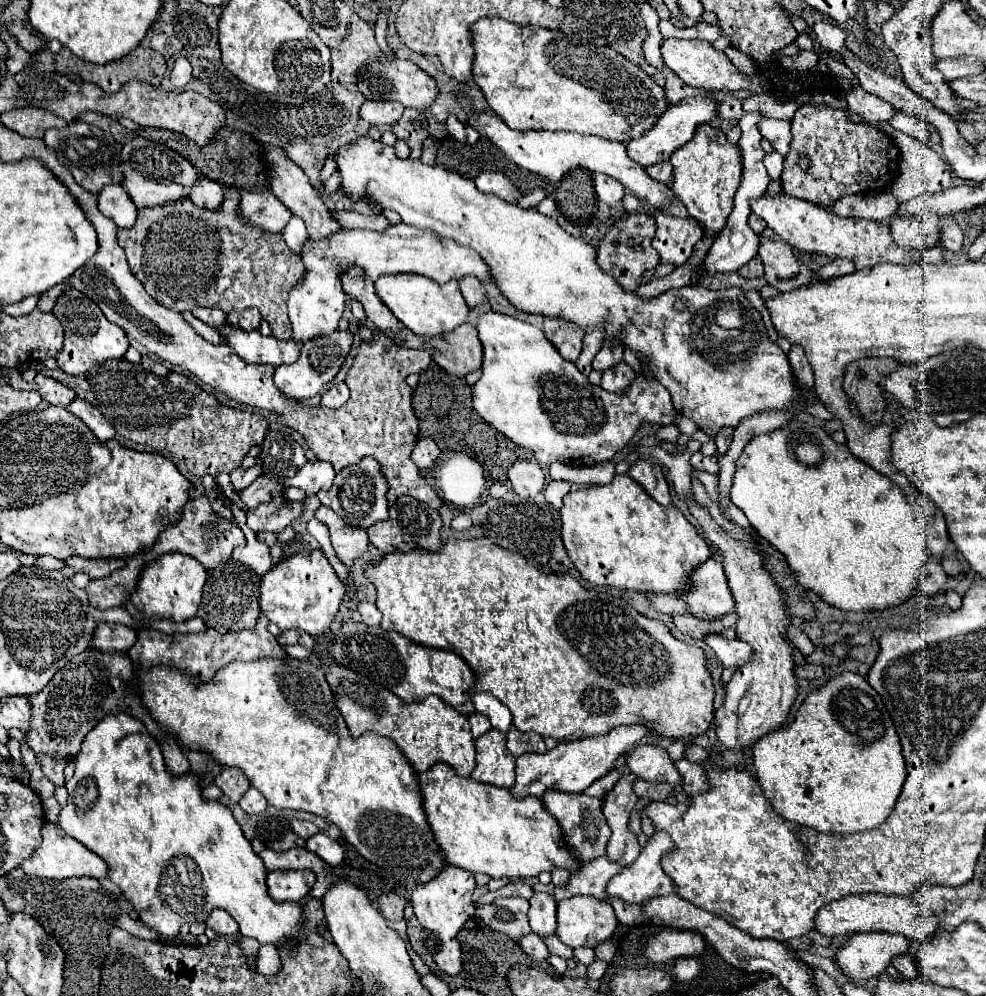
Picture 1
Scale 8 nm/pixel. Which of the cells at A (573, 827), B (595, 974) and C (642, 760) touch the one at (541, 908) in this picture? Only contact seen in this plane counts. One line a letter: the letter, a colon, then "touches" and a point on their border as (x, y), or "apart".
A: apart
B: apart
C: apart

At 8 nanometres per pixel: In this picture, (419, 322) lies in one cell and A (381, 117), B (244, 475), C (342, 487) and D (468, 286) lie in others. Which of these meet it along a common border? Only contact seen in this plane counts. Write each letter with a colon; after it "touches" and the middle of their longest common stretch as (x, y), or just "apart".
A: apart
B: apart
C: apart
D: touches (462, 295)

